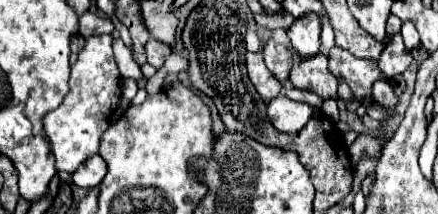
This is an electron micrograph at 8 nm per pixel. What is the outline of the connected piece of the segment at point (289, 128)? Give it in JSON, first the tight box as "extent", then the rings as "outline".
{"extent":[268,95,312,133],"outline":[[[278,95],[268,103],[268,121],[282,133],[294,133],[310,121],[312,109],[306,103],[292,101],[284,95]]]}

